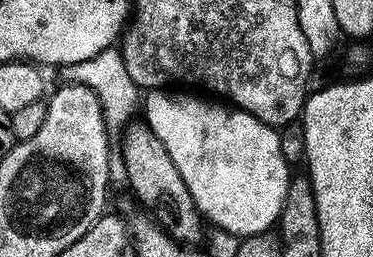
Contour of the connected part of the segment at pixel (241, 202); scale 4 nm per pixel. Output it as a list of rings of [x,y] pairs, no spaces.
[[[166,89],[151,90],[144,99],[144,119],[164,141],[168,157],[176,161],[199,212],[230,235],[269,232],[278,222],[292,182],[292,167],[281,152],[279,132],[247,111],[231,109],[221,102],[209,103],[194,95],[170,93]]]

